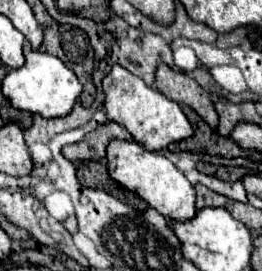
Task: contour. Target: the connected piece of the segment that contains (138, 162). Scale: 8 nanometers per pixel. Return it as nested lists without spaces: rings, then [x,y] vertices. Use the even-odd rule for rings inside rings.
[[[113,140],[107,150],[107,162],[109,162],[109,176],[123,184],[127,190],[139,194],[149,206],[153,206],[159,214],[171,220],[191,220],[197,212],[195,208],[195,188],[191,182],[175,168],[173,162],[169,162],[163,154],[149,152],[135,140]]]

